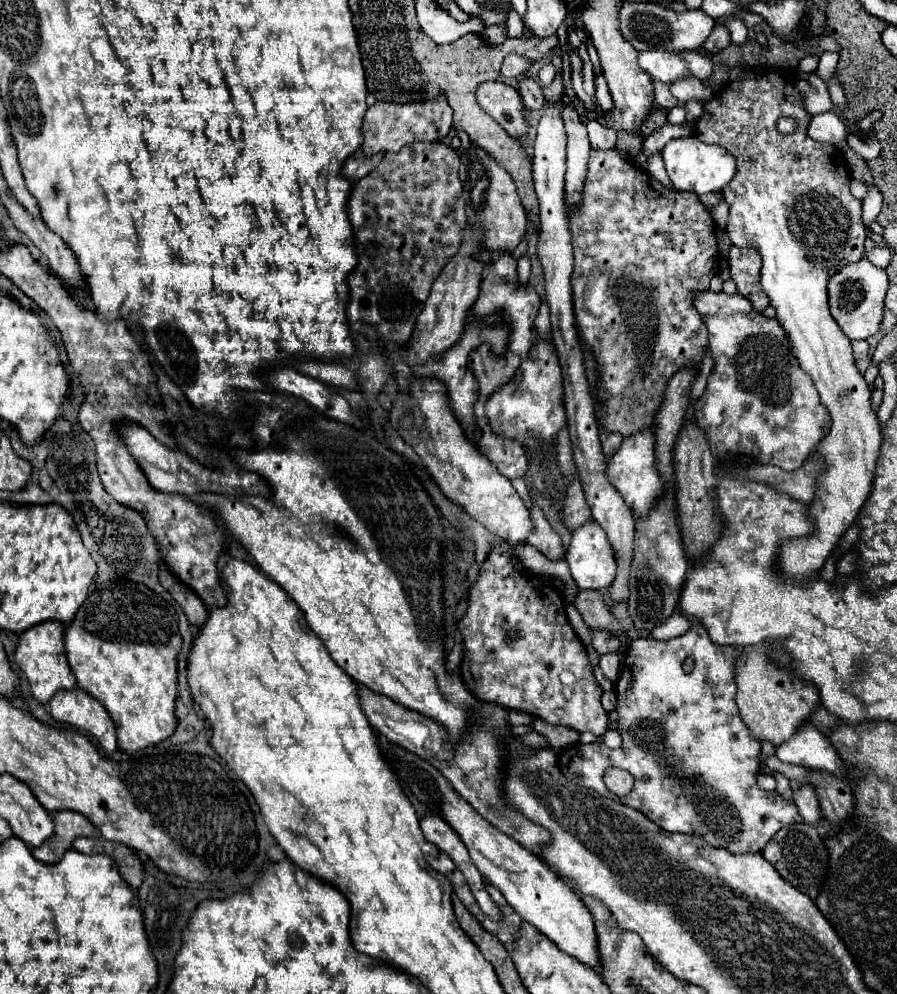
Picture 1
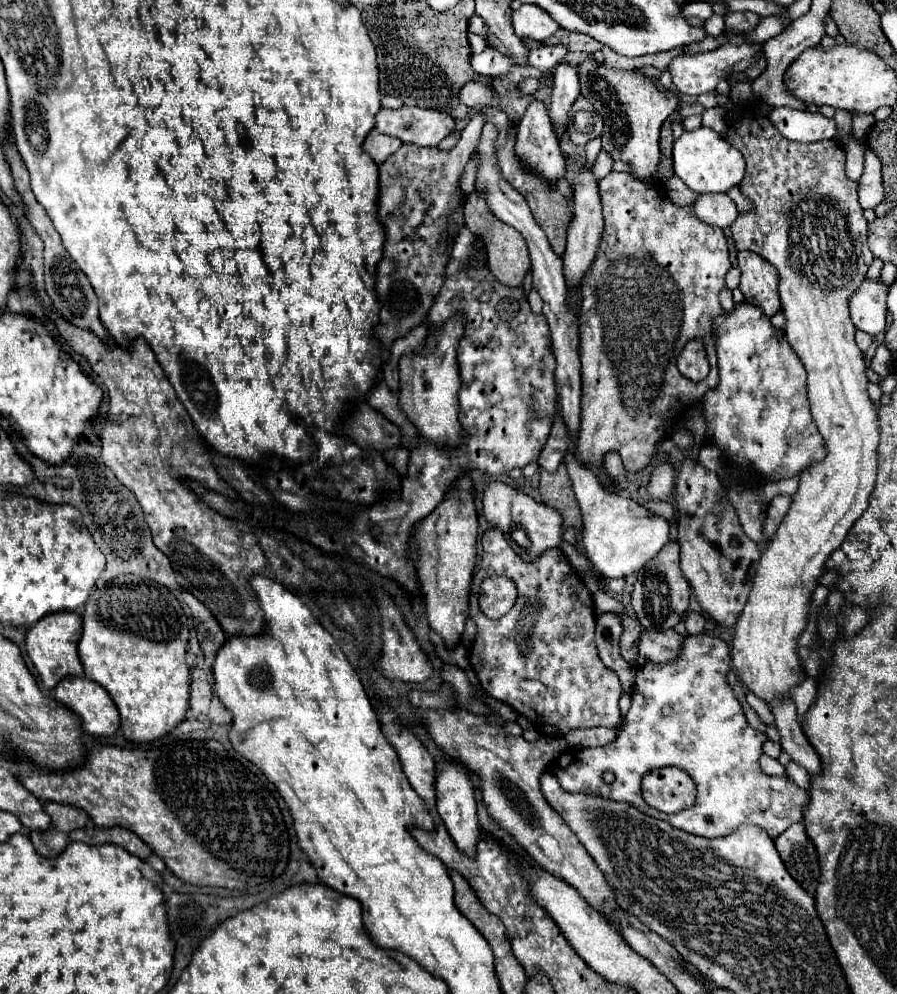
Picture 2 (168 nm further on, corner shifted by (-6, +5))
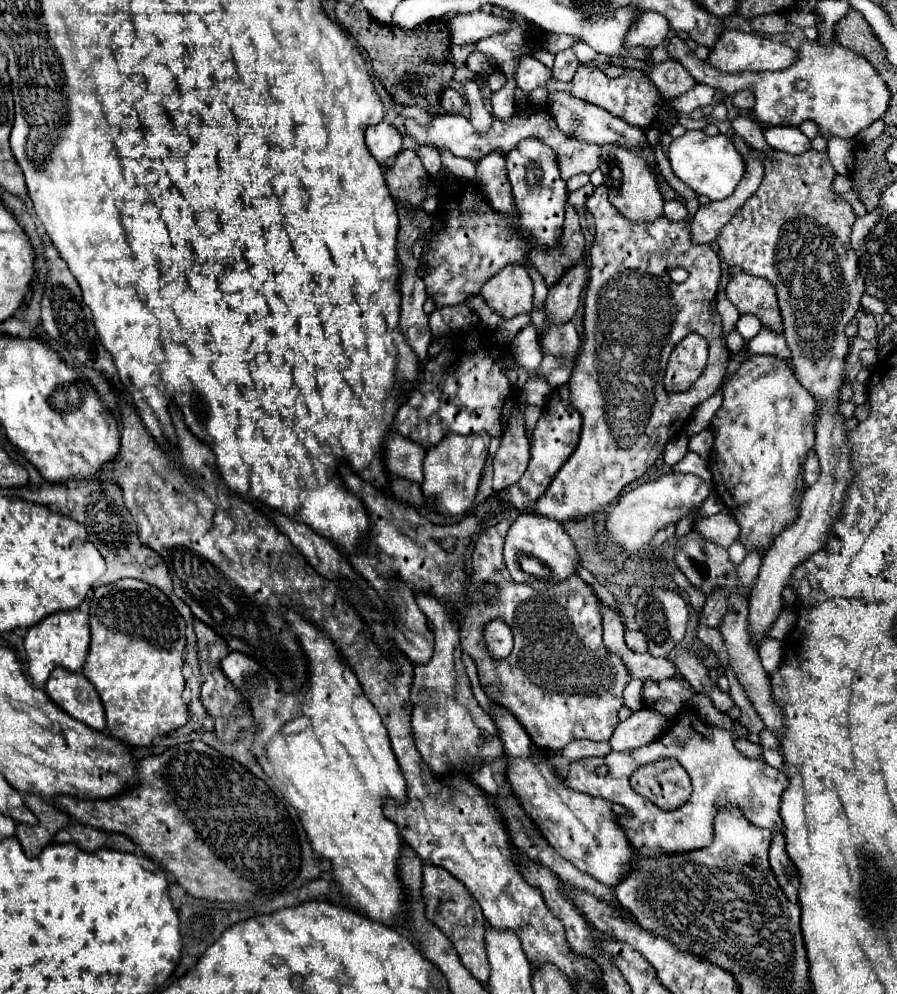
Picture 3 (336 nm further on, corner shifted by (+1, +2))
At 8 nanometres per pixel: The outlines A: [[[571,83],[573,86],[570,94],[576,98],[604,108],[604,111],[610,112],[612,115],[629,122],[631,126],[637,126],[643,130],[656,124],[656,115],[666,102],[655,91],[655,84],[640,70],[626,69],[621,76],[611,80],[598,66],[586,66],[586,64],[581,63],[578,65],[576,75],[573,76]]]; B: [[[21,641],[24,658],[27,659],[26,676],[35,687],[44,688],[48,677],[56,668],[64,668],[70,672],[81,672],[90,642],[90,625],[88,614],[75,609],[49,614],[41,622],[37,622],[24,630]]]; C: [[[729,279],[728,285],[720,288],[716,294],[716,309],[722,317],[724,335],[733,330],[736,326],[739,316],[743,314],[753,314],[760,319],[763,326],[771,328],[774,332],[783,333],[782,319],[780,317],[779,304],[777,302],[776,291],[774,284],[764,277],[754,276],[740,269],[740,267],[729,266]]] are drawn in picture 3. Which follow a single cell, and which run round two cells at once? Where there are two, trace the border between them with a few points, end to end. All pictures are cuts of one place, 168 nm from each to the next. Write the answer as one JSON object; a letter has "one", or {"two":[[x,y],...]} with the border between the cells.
{"A":"one","B":"one","C":{"two":[[725,288],[725,295],[741,314]]}}

